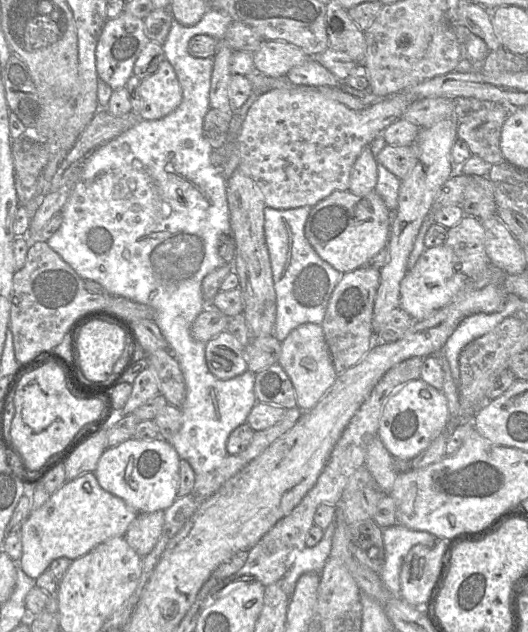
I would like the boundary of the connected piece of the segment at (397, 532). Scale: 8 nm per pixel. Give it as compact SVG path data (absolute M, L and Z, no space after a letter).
M396 524L382 528L385 563L380 578L391 595L399 595L403 560L415 545L433 546L438 538L426 531L416 531Z

